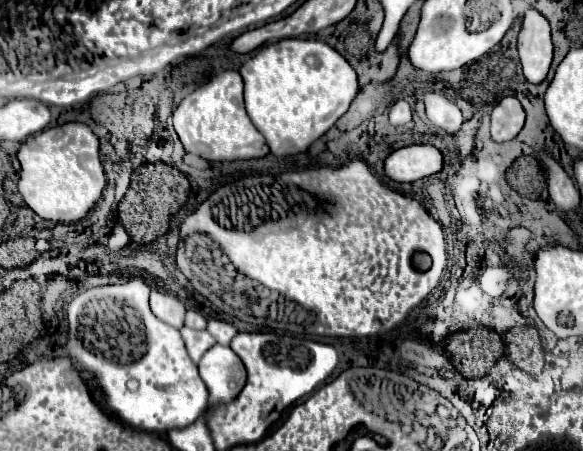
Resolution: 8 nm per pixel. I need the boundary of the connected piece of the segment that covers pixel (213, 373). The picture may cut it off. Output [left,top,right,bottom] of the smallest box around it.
[198,345,244,413]

